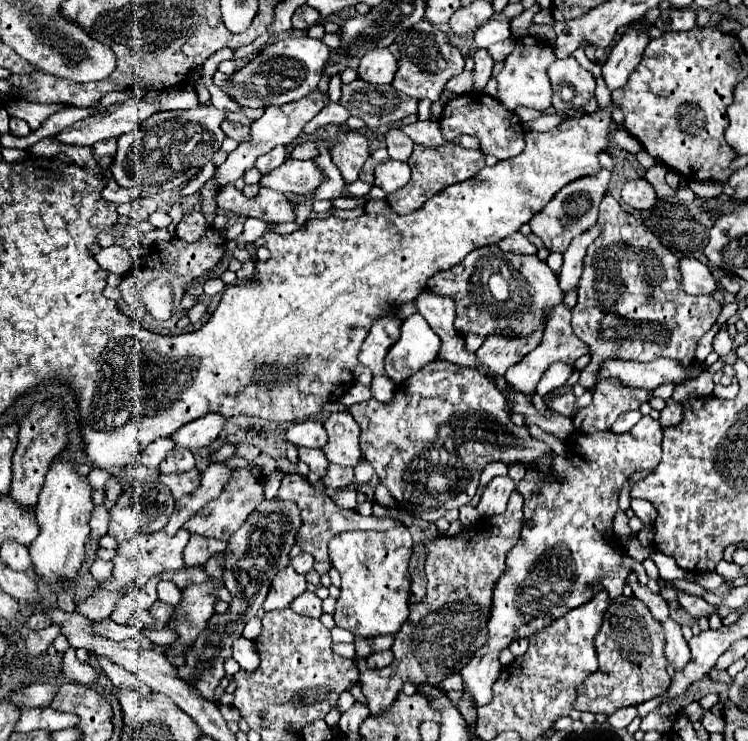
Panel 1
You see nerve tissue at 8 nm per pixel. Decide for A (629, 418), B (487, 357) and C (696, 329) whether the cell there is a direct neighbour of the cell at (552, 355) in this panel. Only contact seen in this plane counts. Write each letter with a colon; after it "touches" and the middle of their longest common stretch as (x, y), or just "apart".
A: apart
B: touches (526, 353)
C: touches (577, 334)

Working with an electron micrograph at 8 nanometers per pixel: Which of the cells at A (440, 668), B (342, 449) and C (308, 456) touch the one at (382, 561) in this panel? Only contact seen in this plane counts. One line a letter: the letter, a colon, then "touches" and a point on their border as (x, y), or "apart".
A: touches (407, 618)
B: apart
C: apart

